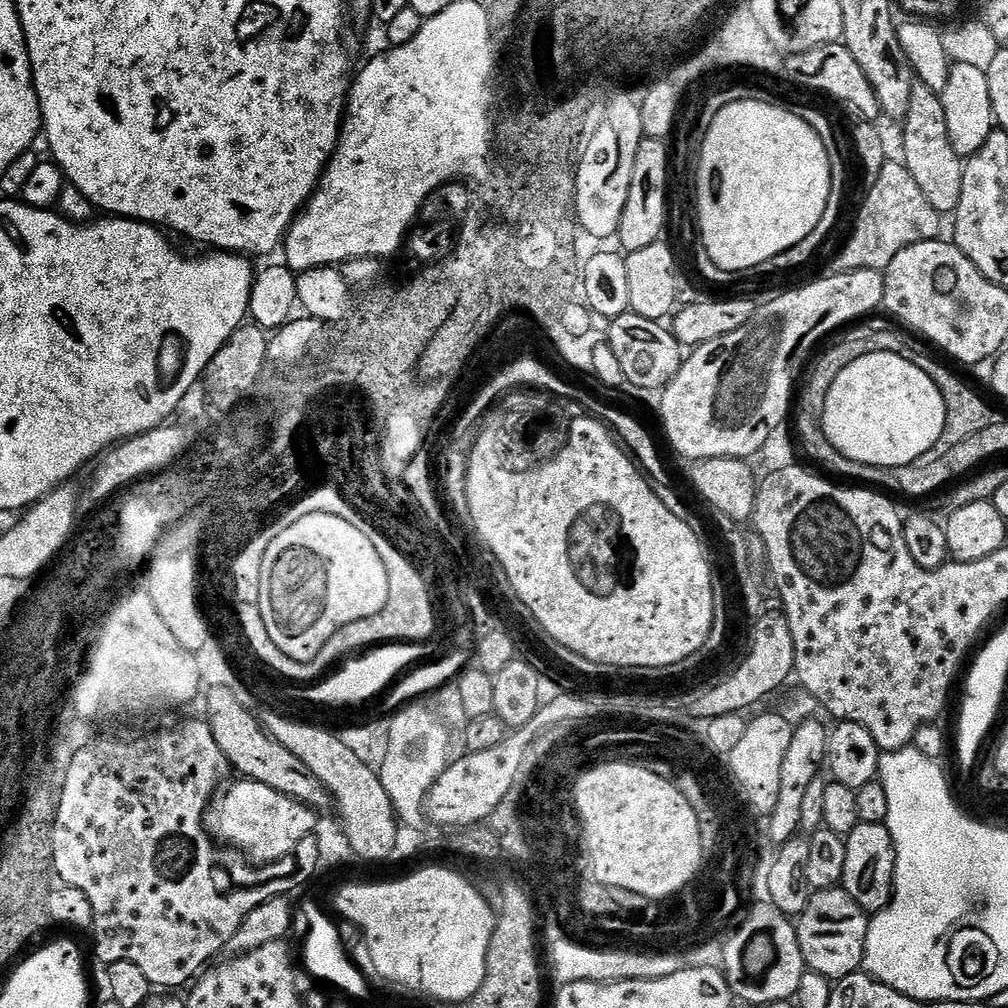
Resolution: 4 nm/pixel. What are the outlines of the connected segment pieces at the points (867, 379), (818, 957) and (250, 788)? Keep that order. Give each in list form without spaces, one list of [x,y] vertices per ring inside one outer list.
[[[871,352],[858,358],[858,362],[850,362],[834,378],[824,403],[824,429],[834,450],[854,462],[875,468],[897,468],[922,458],[942,438],[947,417],[948,407],[934,378],[926,370],[918,370],[907,355],[898,352]]]
[[[843,887],[826,888],[809,895],[804,913],[795,921],[798,946],[805,965],[833,982],[857,971],[864,962],[869,923],[869,917]]]
[[[245,778],[237,781],[237,784],[229,783],[213,796],[205,813],[208,834],[221,845],[243,852],[249,861],[257,865],[272,864],[283,856],[292,855],[301,842],[313,835],[318,816],[312,807],[262,782]]]

